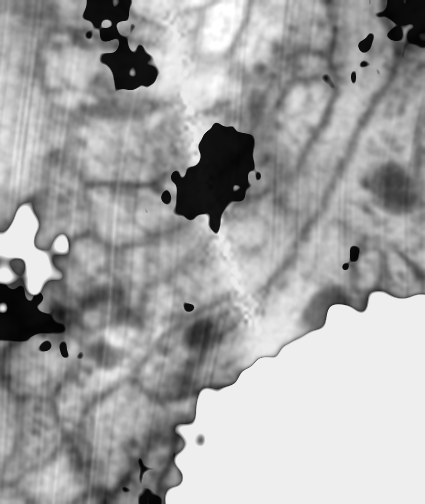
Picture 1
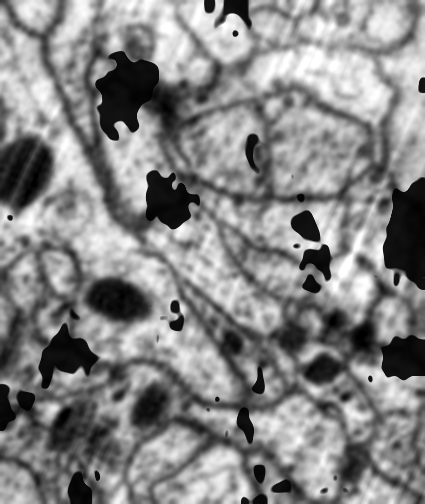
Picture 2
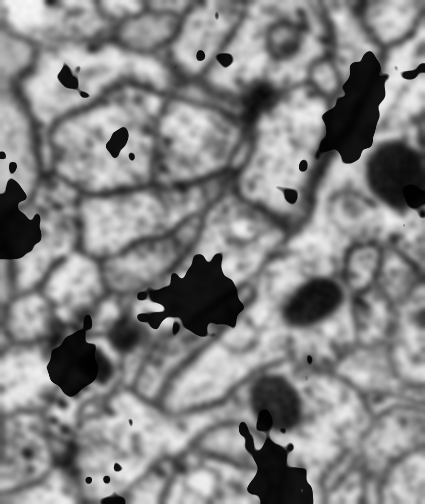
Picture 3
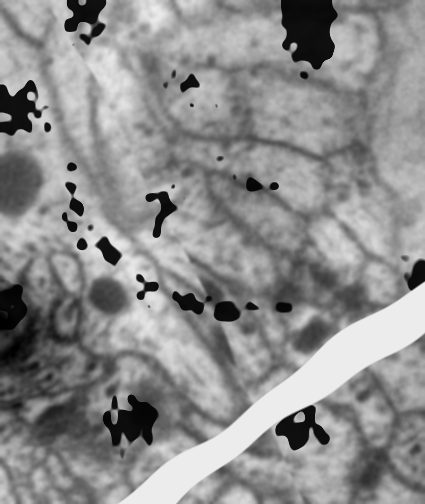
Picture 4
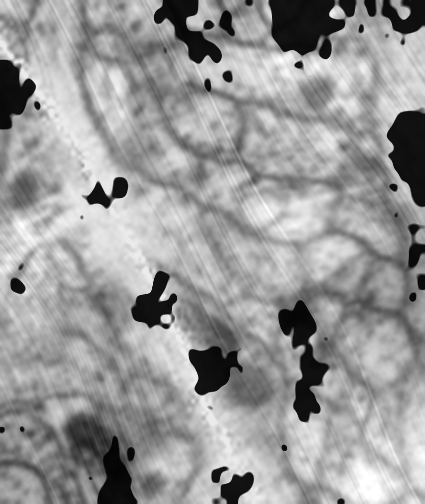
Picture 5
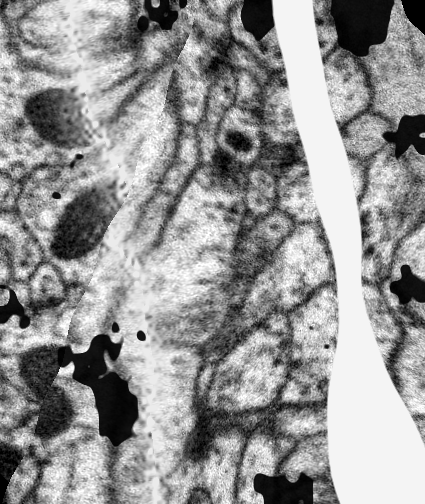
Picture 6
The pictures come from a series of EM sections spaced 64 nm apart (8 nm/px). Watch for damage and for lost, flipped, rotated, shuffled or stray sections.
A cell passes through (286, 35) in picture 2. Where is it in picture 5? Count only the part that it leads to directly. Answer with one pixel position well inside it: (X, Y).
(249, 28)

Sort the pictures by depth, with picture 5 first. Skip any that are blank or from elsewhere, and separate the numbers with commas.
5, 1, 4, 2, 3, 6

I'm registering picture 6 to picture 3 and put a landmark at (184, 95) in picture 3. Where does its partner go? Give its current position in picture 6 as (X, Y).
(259, 414)

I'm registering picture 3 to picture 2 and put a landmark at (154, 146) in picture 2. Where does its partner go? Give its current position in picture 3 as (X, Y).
(264, 142)

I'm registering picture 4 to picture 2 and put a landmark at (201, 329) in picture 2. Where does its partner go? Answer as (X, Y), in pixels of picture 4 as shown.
(183, 321)

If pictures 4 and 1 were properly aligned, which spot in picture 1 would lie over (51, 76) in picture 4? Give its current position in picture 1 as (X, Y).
(381, 81)

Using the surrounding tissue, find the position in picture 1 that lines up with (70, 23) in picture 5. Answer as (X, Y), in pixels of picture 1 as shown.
(350, 42)

